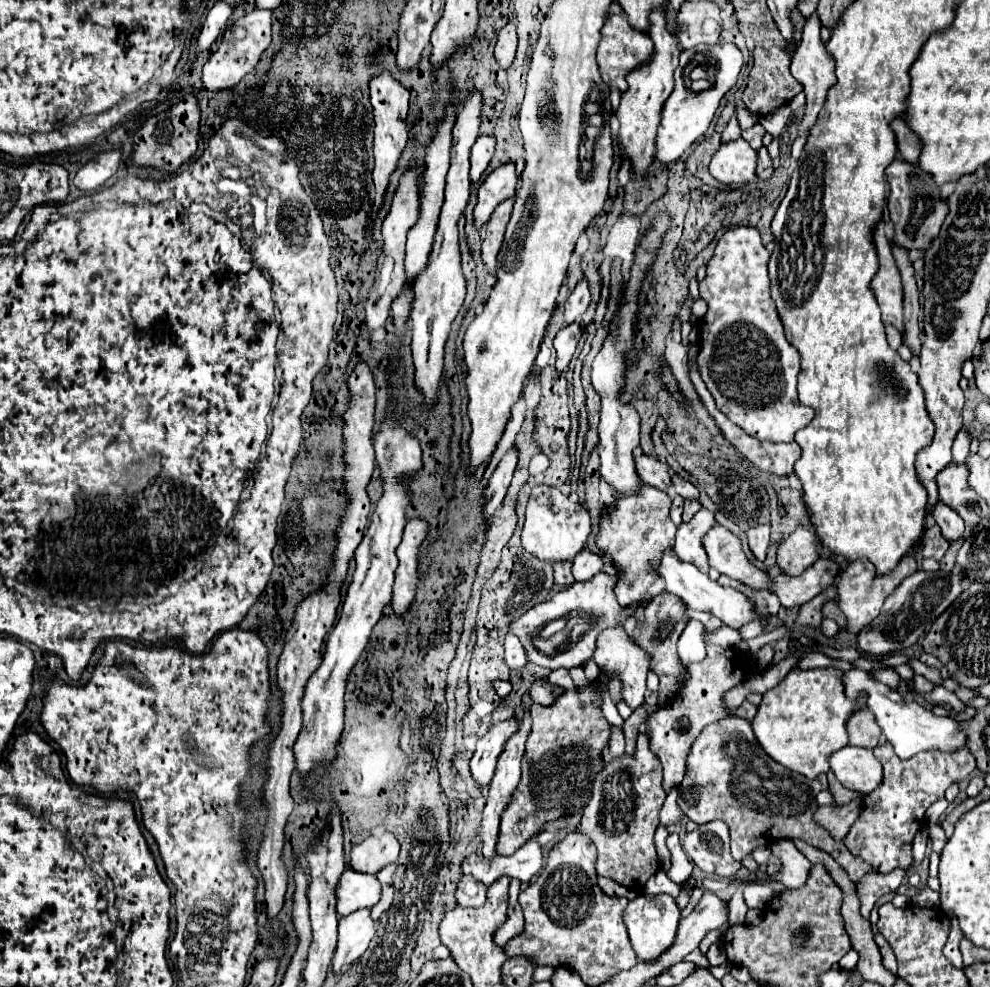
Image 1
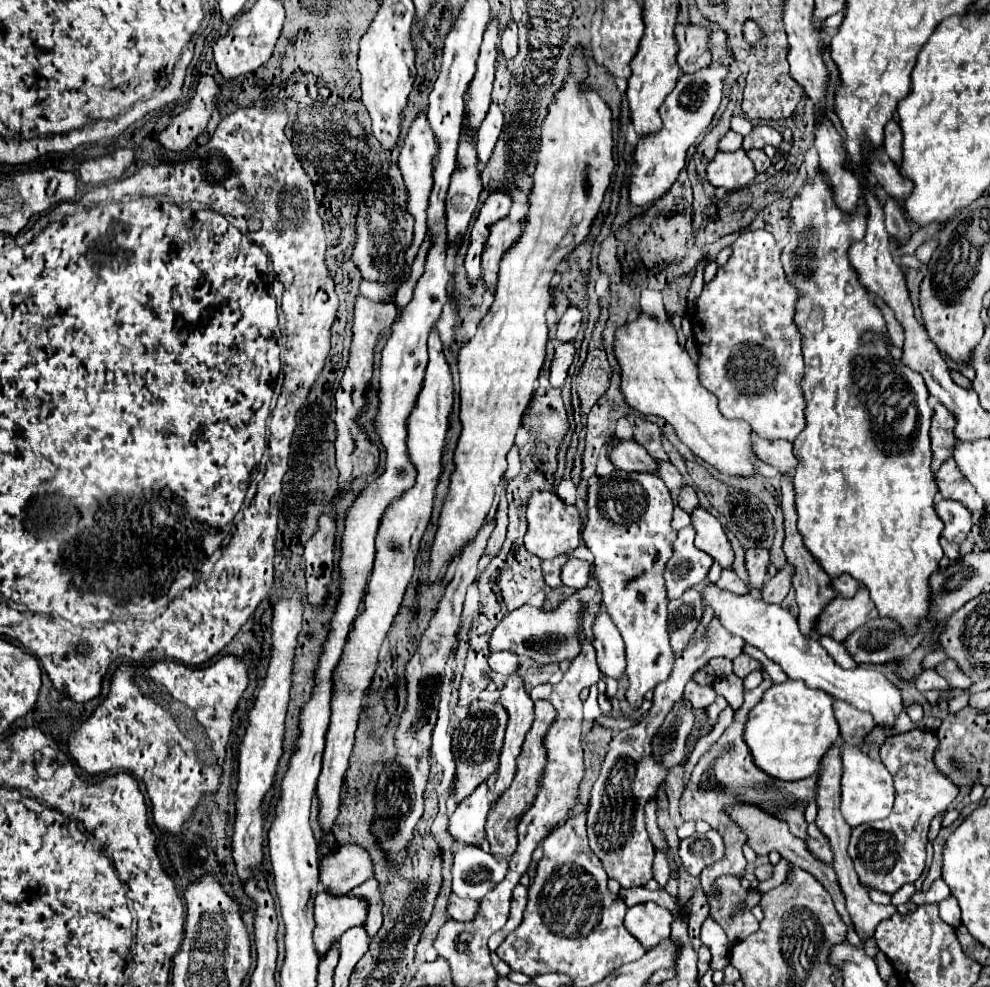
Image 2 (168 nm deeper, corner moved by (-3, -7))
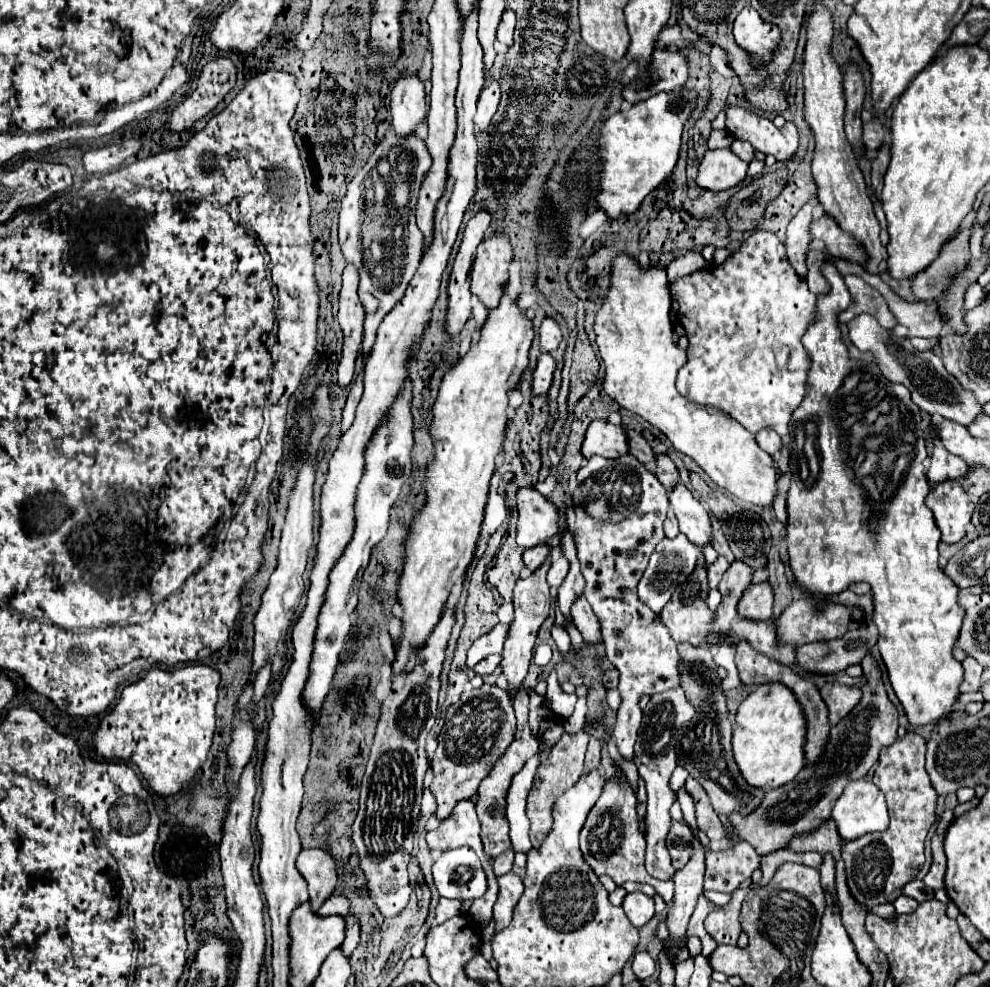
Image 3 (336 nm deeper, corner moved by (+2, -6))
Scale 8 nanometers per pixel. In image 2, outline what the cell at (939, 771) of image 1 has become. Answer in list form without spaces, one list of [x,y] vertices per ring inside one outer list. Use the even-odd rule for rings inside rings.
[[[912,729],[908,733],[888,737],[880,747],[882,763],[890,771],[896,787],[894,809],[884,821],[874,821],[852,829],[852,839],[848,845],[848,853],[854,861],[860,883],[868,889],[892,895],[902,885],[914,883],[924,871],[930,821],[938,813],[946,811],[958,795],[958,787],[934,767],[932,755],[936,747],[936,735],[922,729]]]

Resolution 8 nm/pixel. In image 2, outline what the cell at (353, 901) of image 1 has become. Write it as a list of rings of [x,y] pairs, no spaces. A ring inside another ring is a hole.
[[[320,891],[314,899],[314,943],[318,957],[324,959],[326,951],[342,937],[344,931],[362,925],[366,921],[366,913],[368,905],[360,897],[332,897]]]

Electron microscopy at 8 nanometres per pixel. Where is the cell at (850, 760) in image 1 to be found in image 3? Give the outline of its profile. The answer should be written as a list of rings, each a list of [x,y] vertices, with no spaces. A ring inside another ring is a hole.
[[[871,780],[847,782],[841,798],[835,802],[831,818],[843,840],[859,838],[867,832],[887,830],[889,814],[883,792]]]

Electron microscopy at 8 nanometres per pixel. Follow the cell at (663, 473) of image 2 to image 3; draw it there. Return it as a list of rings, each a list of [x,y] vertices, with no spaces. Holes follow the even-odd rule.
[[[627,430],[627,436],[629,436],[631,454],[633,454],[641,464],[645,464],[647,468],[649,468],[651,464],[655,464],[655,452],[653,452],[653,448],[647,444],[647,440],[645,440],[641,434],[633,432],[633,430]]]

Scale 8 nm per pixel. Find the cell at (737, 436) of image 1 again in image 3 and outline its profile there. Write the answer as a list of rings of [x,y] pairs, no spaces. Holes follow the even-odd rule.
[[[767,428],[767,430],[761,430],[755,434],[755,440],[759,444],[759,448],[763,448],[767,454],[771,456],[777,456],[781,446],[783,446],[783,440],[779,438],[779,434],[775,434],[775,430]]]

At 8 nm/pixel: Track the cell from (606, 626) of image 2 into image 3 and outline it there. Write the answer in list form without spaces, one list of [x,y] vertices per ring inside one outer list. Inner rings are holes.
[[[577,598],[573,606],[573,622],[577,630],[581,632],[585,644],[601,644],[601,628],[599,628],[599,618],[593,614],[589,602],[585,598]]]

